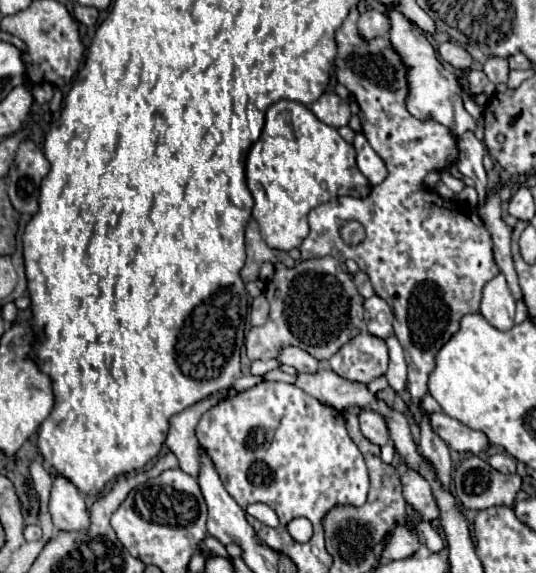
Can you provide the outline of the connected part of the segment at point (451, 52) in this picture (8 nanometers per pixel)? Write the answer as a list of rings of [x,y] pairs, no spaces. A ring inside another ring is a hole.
[[[448,41],[448,43],[440,43],[438,53],[440,53],[440,57],[442,57],[446,63],[450,63],[454,69],[464,71],[464,69],[468,69],[468,67],[472,65],[470,53],[468,53],[462,45],[458,45],[458,43],[450,43],[450,41]]]

